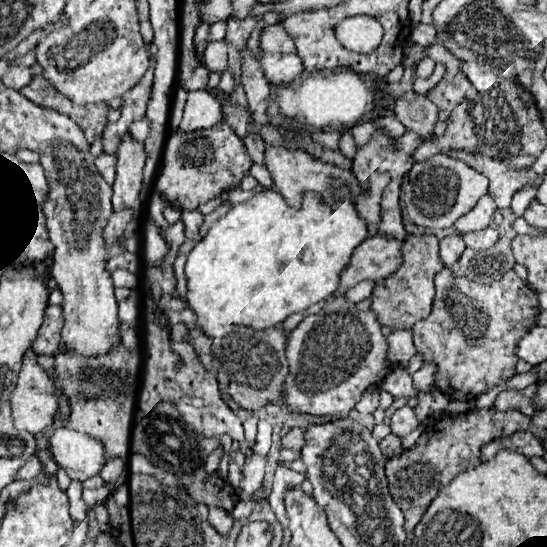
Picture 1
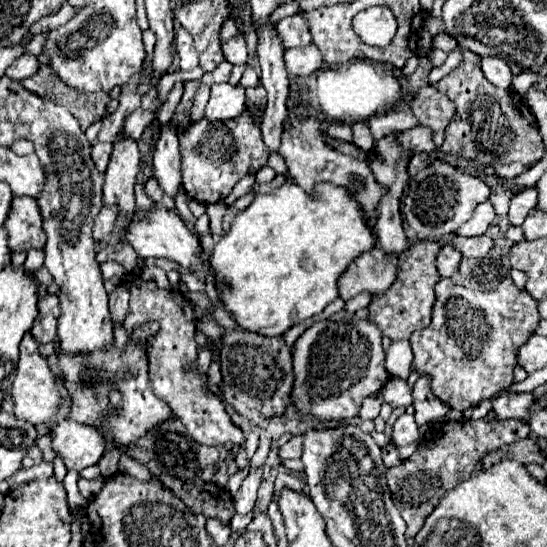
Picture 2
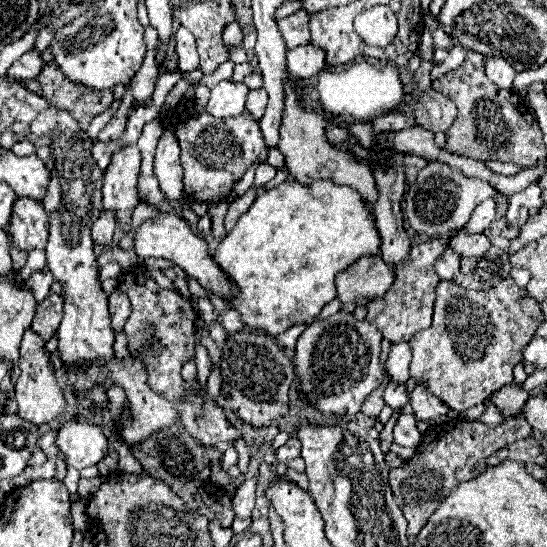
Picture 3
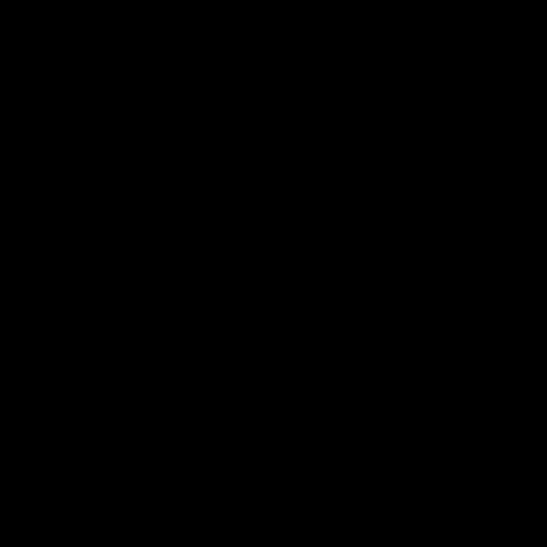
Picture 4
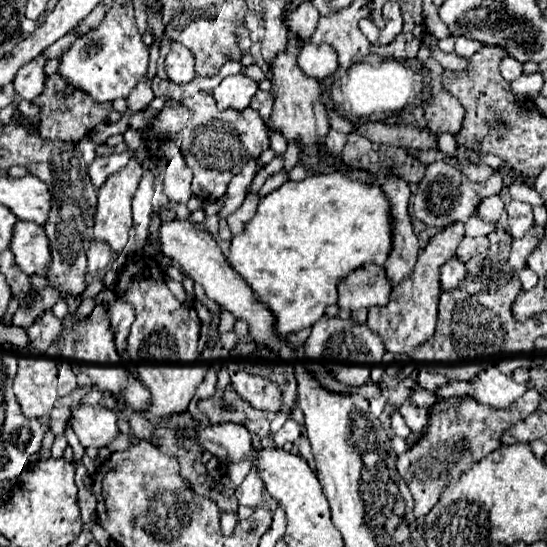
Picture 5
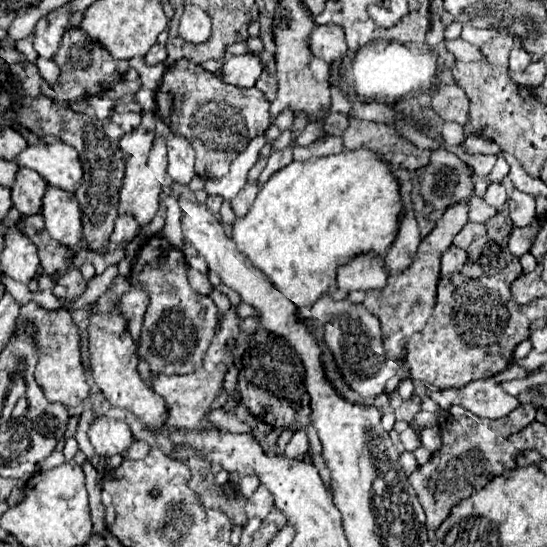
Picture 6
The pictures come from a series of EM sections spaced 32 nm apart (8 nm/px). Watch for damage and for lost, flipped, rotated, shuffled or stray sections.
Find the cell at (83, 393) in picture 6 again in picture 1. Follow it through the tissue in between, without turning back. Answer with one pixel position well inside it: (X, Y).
(34, 403)

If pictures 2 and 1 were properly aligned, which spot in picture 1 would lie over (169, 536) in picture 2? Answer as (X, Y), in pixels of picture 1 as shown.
(172, 528)

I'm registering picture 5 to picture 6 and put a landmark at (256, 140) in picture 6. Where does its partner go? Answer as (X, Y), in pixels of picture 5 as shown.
(252, 159)

